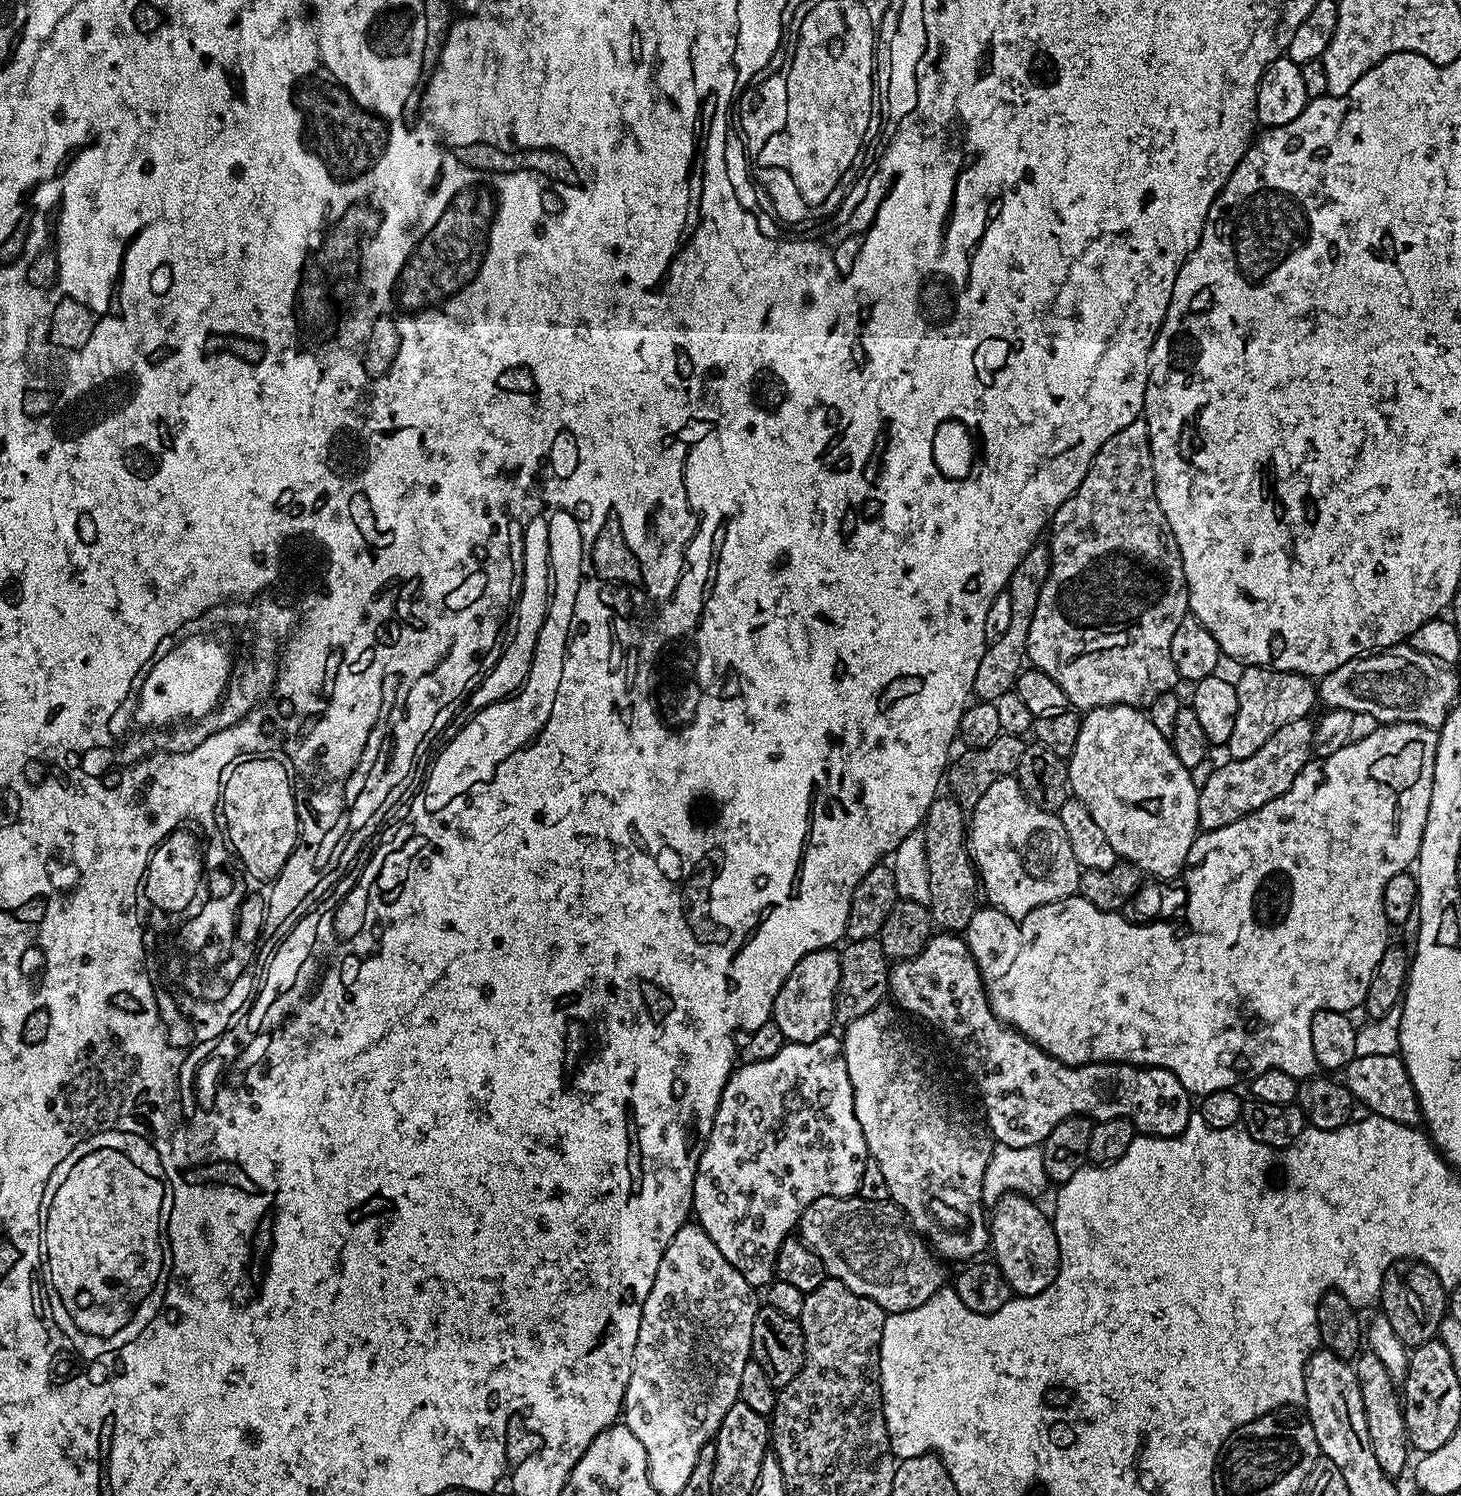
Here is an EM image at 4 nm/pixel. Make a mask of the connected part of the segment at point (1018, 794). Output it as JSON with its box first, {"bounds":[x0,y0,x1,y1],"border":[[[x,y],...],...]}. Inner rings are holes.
{"bounds":[968,775,1082,918],"border":[[[1015,775],[1003,776],[998,782],[994,782],[994,786],[990,786],[986,794],[982,794],[982,802],[978,802],[978,806],[971,809],[968,847],[976,865],[983,895],[984,892],[988,895],[987,903],[1008,916],[1019,918],[1043,904],[1077,895],[1082,869],[1074,858],[1074,850],[1070,850],[1066,826],[1062,826],[1057,813],[1034,806],[1034,802],[1026,798]]]}

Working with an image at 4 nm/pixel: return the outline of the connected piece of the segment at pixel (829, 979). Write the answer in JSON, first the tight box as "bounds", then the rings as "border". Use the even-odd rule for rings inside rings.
{"bounds":[772,948,840,1044],"border":[[[820,948],[806,954],[786,978],[778,998],[774,998],[772,1021],[782,1030],[785,1041],[809,1044],[833,1031],[836,1020],[836,991],[840,985],[840,954],[832,948]]]}

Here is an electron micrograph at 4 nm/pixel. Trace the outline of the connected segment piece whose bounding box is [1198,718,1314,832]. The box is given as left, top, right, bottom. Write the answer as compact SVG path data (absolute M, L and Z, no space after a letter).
M1311 719L1295 720L1278 729L1250 758L1241 760L1225 759L1225 764L1217 763L1212 769L1206 786L1202 786L1198 794L1198 822L1203 831L1218 830L1222 826L1230 826L1230 822L1238 822L1246 814L1258 810L1258 806L1266 806L1278 794L1286 794L1298 778L1298 774L1313 759Z

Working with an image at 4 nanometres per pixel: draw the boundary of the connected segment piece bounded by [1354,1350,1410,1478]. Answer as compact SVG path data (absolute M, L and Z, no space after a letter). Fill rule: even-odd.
M1371 1350L1361 1353L1355 1359L1354 1367L1358 1378L1359 1389L1362 1393L1363 1408L1366 1410L1366 1426L1370 1433L1371 1446L1374 1449L1374 1458L1386 1475L1393 1478L1399 1477L1407 1462L1410 1445L1405 1430L1403 1409L1396 1389L1396 1382L1386 1366L1378 1360Z

